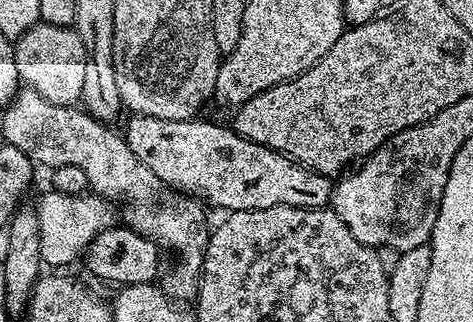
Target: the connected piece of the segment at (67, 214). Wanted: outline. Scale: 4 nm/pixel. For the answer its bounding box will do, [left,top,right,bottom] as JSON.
[34,190,113,269]

